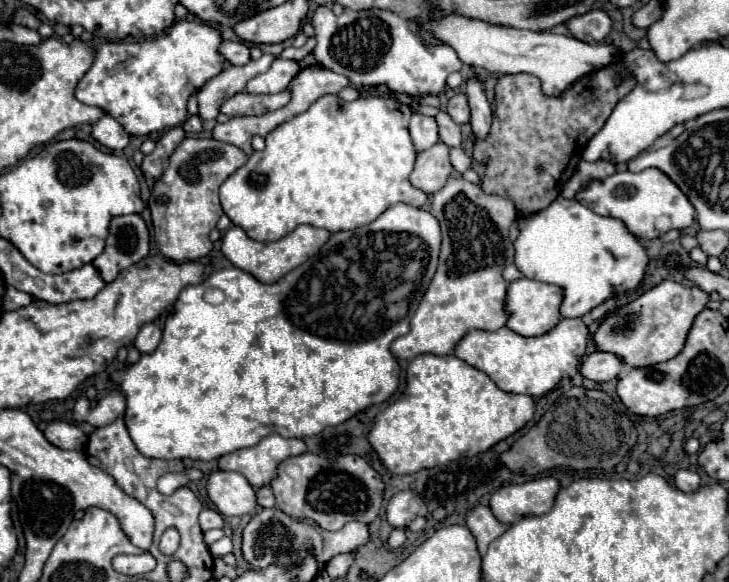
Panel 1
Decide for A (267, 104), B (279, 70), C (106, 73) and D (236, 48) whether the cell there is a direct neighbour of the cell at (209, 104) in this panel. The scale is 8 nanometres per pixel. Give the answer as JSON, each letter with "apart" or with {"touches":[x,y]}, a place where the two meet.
{"A":{"touches":[227,99]},"B":{"touches":[260,73]},"C":{"touches":[211,78]},"D":{"touches":[238,65]}}

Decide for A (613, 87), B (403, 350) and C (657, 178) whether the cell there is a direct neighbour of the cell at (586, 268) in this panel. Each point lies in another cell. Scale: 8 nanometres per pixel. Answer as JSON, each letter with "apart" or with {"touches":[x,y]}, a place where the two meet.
{"A":{"touches":[541,210]},"B":{"touches":[514,253]},"C":{"touches":[608,216]}}

